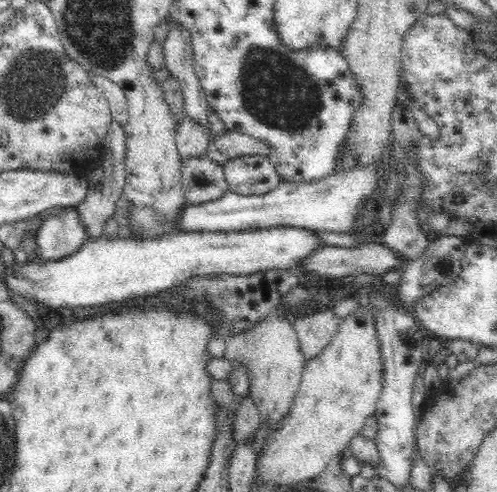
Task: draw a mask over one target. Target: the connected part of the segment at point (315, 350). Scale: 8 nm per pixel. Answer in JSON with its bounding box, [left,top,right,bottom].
[293,307,343,359]

